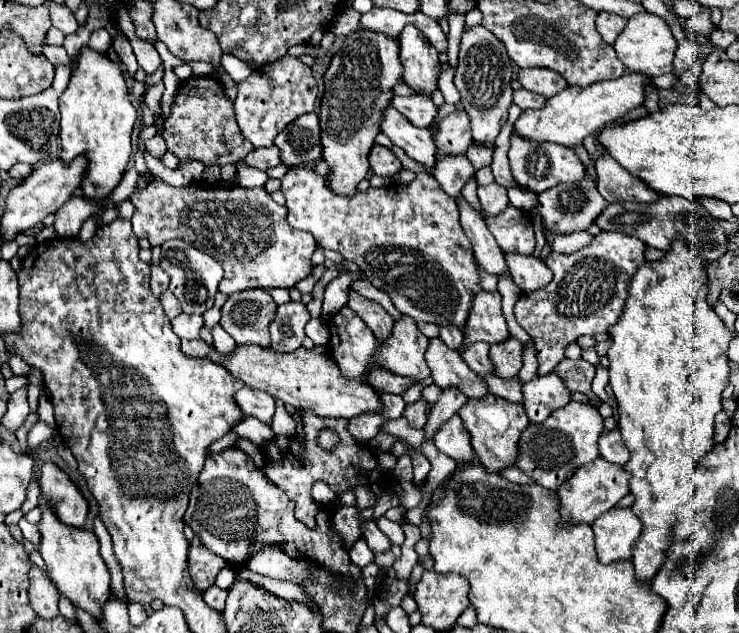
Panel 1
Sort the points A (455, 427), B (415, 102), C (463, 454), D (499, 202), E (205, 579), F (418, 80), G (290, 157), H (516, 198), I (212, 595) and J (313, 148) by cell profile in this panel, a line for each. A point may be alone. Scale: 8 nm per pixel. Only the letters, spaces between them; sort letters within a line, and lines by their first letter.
A C
B
D
E
F
G J
H
I

